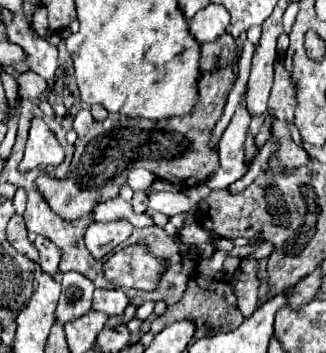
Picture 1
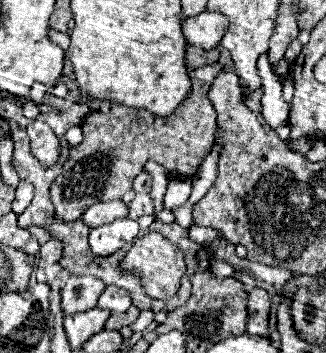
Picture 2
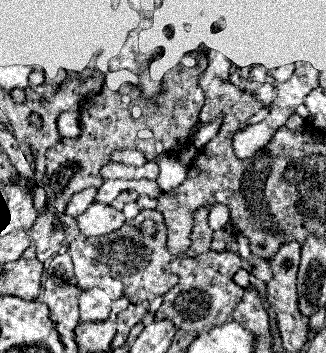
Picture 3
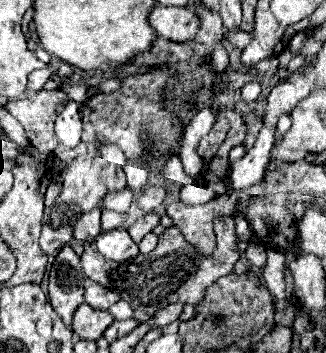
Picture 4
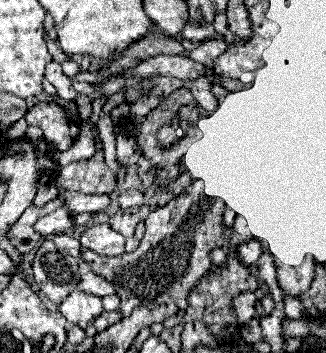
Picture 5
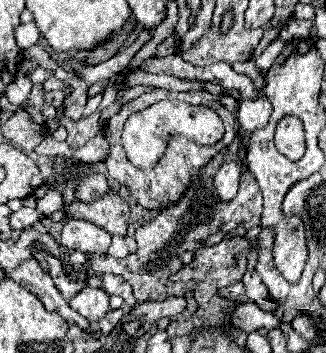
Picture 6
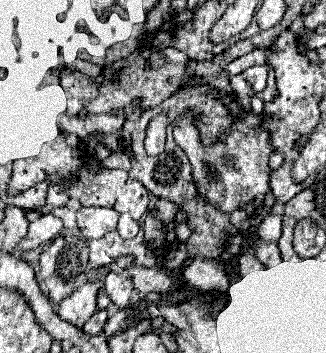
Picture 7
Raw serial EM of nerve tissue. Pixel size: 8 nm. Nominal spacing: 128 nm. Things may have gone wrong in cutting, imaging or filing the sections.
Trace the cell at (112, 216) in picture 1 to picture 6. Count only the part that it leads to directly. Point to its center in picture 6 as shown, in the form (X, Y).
(27, 217)

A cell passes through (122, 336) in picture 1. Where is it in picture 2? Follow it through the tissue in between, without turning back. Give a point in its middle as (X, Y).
(105, 343)

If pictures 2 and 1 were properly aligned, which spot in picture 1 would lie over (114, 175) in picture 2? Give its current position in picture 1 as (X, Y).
(107, 174)

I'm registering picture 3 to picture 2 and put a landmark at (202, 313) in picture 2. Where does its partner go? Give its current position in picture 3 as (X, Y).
(193, 296)

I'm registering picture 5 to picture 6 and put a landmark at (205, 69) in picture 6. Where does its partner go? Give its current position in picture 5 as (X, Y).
(226, 70)

